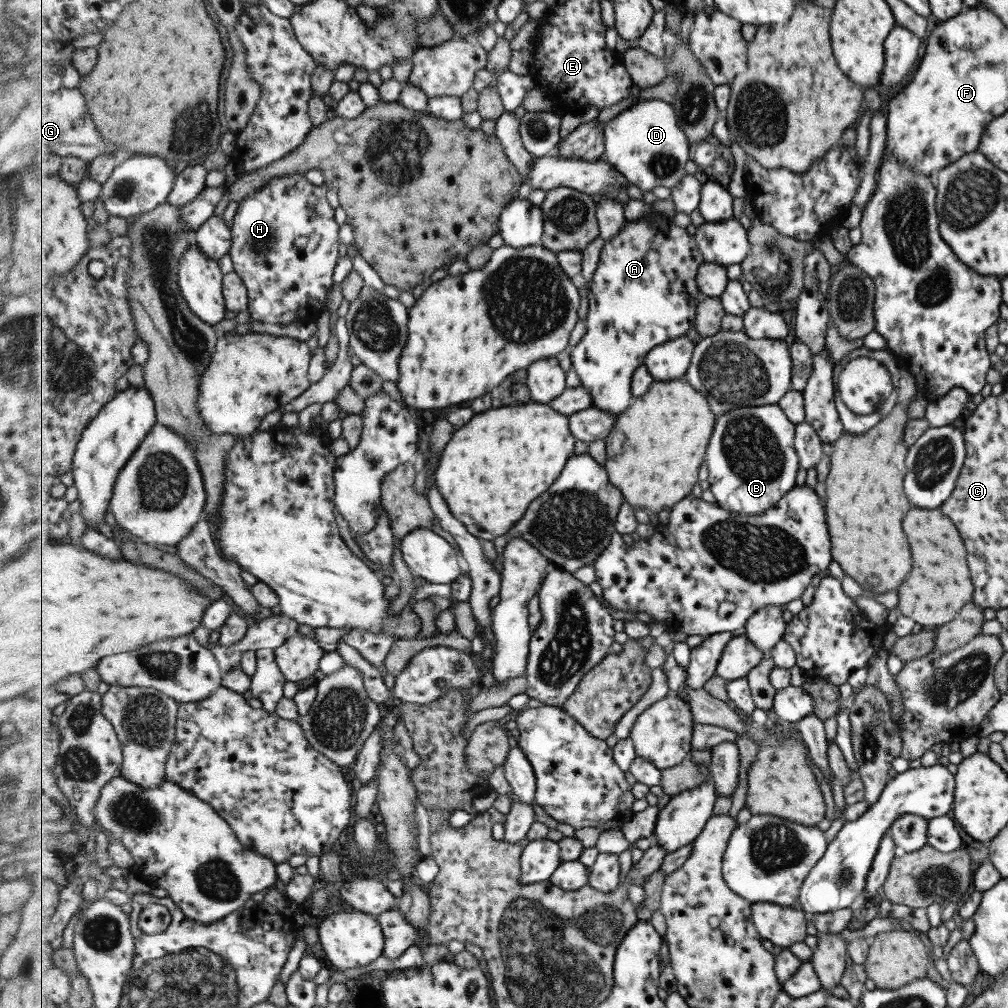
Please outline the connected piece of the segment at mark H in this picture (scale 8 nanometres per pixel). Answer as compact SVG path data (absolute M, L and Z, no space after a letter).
M305 173L287 174L287 176L271 178L269 184L261 186L259 190L256 190L253 194L239 202L231 227L233 231L233 246L230 256L233 259L237 274L242 276L243 282L248 288L248 295L250 296L248 312L251 314L251 320L273 324L276 329L280 326L289 326L289 324L295 323L313 324L315 322L315 320L311 320L313 314L319 316L319 314L323 314L323 310L327 309L327 294L329 294L329 288L335 284L333 274L335 274L335 266L339 262L339 248L341 248L341 238L339 238L340 224L337 224L337 220L335 220L336 208L329 202L328 189L327 184L321 186L311 184Z

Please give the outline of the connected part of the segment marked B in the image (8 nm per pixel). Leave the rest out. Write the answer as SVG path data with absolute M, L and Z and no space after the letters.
M779 404L762 407L744 407L729 411L717 419L715 436L707 452L707 467L710 490L716 504L740 516L758 516L771 511L785 494L797 487L797 474L804 468L799 466L799 456L795 449L796 424L789 420Z

